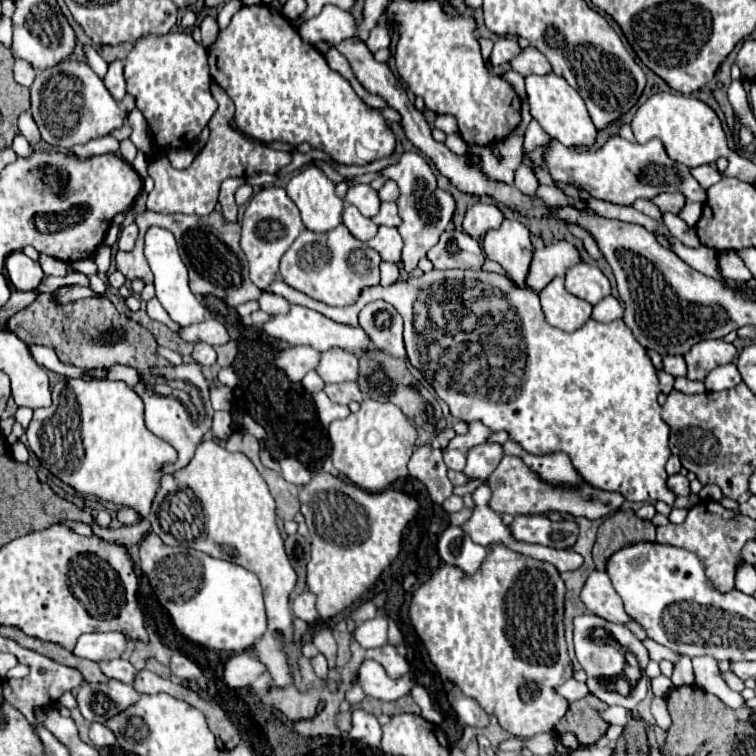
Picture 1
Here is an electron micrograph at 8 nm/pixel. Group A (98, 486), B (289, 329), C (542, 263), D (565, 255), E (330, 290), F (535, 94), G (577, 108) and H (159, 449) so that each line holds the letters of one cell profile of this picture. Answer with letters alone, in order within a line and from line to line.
A H
B
C D
E
F G

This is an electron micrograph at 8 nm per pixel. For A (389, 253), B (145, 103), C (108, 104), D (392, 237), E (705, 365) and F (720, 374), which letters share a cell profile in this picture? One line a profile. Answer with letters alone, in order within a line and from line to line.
A D
B
C
E
F

